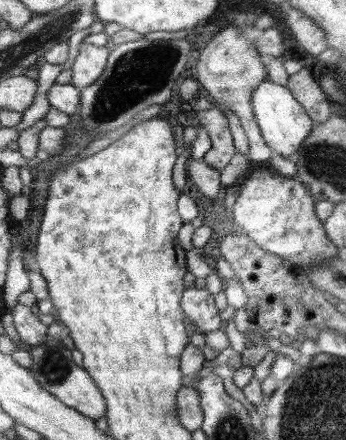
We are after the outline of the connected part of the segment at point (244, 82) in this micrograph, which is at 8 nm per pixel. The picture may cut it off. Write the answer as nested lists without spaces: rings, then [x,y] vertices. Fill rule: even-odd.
[[[228,27],[228,29],[222,29],[218,35],[214,35],[198,57],[195,80],[210,93],[212,99],[220,105],[220,110],[232,110],[238,116],[248,138],[249,159],[254,162],[264,162],[270,159],[272,149],[264,141],[257,121],[253,117],[250,100],[253,91],[267,77],[261,57],[254,47],[254,41],[251,40],[252,34],[252,31],[243,32],[240,28]]]

